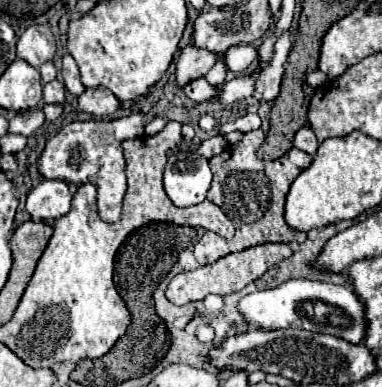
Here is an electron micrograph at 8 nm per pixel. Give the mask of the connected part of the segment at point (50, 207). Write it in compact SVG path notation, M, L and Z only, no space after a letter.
M43 179L27 195L25 209L33 221L55 221L71 207L71 191L59 179Z

